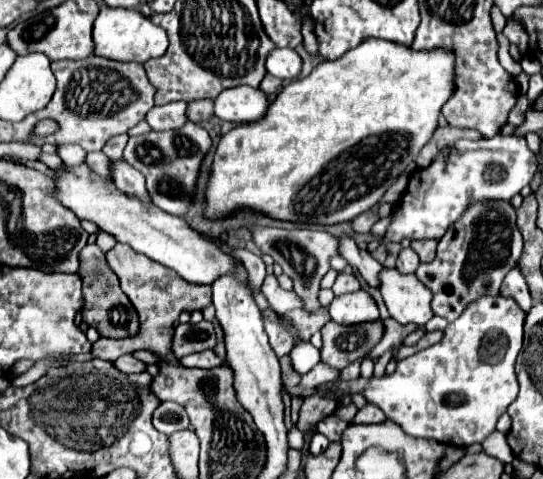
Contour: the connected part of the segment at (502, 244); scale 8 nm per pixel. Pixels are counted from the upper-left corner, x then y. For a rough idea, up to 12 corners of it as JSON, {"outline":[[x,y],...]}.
{"outline":[[473,202],[417,268],[435,316],[497,296],[523,238],[509,202]]}

